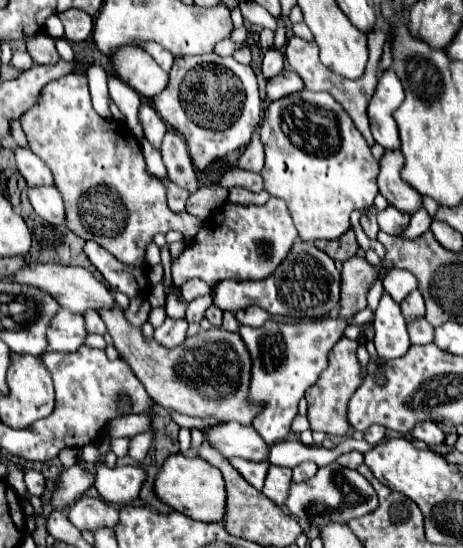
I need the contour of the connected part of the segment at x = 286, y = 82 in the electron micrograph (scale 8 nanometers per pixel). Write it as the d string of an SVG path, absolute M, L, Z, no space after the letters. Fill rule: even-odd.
M282 70L278 76L270 78L266 82L266 98L268 100L278 100L286 94L292 94L292 92L298 92L302 90L304 82L300 80L300 76L296 76L296 72L292 70Z

